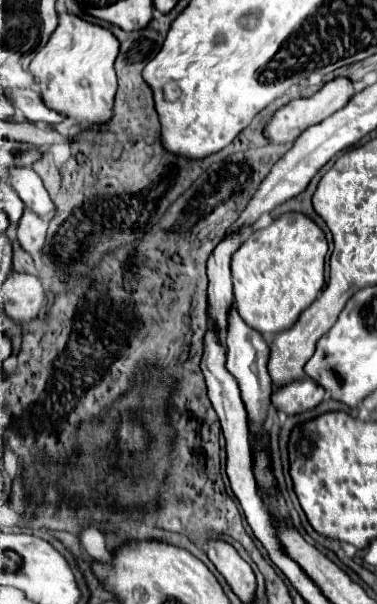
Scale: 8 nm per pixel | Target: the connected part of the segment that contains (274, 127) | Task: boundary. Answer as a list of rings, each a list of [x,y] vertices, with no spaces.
[[[334,77],[332,81],[328,81],[318,93],[314,93],[312,97],[306,97],[306,99],[296,99],[296,101],[290,101],[286,103],[284,107],[280,107],[272,119],[268,121],[268,125],[264,127],[264,137],[270,141],[270,143],[290,143],[290,141],[296,141],[308,127],[324,121],[326,117],[330,117],[332,113],[340,111],[348,101],[350,97],[354,95],[354,87],[352,87],[352,81],[346,79],[346,77]]]

